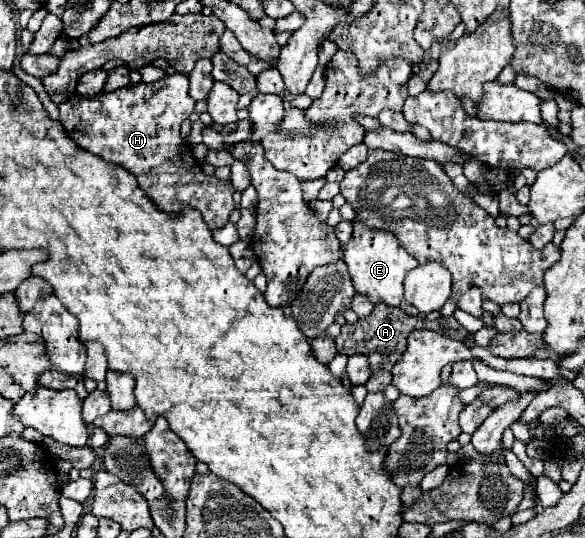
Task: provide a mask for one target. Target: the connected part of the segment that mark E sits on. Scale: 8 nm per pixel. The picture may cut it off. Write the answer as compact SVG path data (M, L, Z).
M355 221L353 239L343 247L343 253L345 253L343 261L349 267L353 287L357 293L367 295L371 303L383 301L391 307L399 307L399 303L403 301L403 279L419 263L397 243L397 239L391 233L373 231L373 229L367 229L361 221Z

